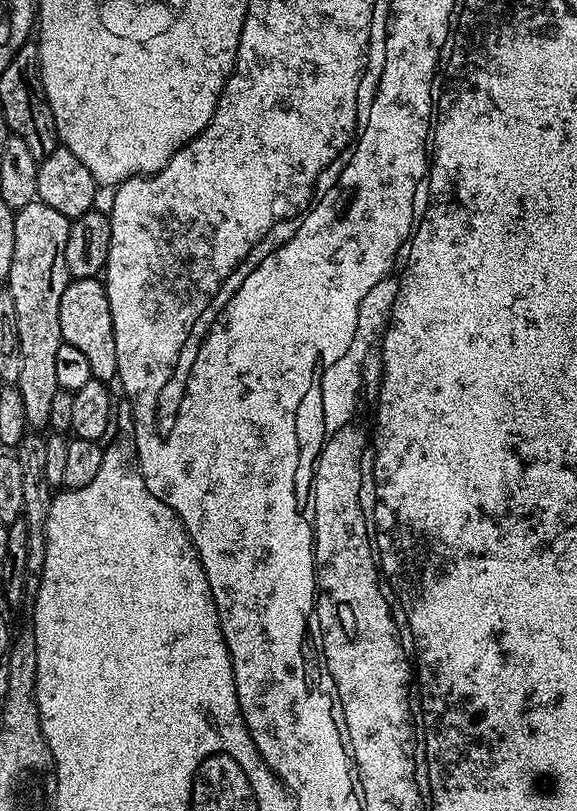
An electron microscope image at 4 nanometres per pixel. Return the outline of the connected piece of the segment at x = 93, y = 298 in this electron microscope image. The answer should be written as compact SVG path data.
M78 276L69 279L62 294L62 306L58 310L62 326L63 343L78 346L90 361L90 370L97 380L112 382L117 379L118 354L114 346L114 322L110 314L110 298L103 279L94 276Z

